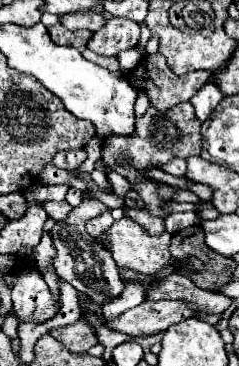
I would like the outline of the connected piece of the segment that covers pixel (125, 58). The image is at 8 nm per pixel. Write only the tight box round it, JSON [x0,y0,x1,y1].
[116,47,142,73]

